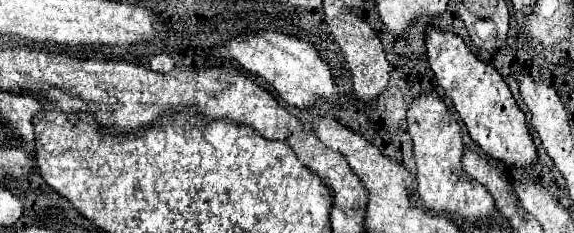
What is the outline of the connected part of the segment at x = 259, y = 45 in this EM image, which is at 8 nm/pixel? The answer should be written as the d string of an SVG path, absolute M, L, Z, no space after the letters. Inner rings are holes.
M259 31L257 35L241 35L235 41L229 41L227 45L215 49L213 55L233 59L239 65L243 65L247 71L263 77L289 105L307 109L317 101L327 101L327 103L337 101L337 85L331 79L327 63L309 43L289 37L285 33Z

